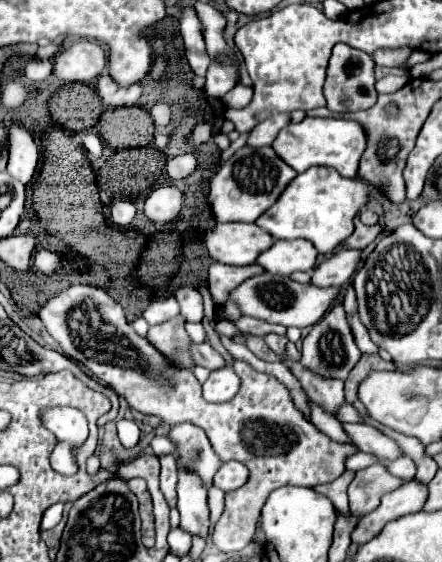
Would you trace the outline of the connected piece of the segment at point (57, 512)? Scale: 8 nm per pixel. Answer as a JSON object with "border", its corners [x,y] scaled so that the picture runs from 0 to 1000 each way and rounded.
{"border":[[[127,895],[127,899],[109,902],[109,906],[100,909],[100,920],[95,920],[95,934],[90,934],[90,941],[95,941],[95,945],[122,941],[122,938],[136,931],[136,923],[140,923],[140,906],[145,906],[140,895]]]}

